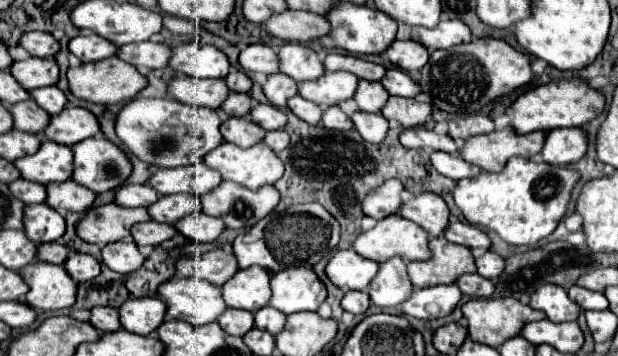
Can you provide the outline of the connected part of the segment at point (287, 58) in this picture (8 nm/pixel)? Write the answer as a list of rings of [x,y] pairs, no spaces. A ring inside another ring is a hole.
[[[287,42],[279,48],[277,56],[279,56],[279,72],[291,76],[295,82],[319,78],[325,72],[321,60],[317,58],[311,46]]]

